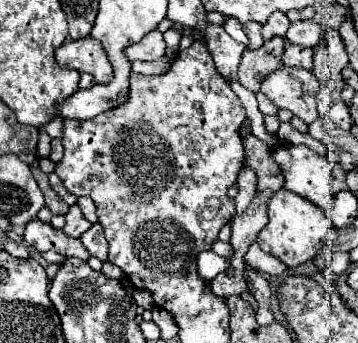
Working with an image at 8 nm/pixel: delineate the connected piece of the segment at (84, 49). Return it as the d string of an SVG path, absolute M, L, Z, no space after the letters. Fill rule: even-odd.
M94 37L62 43L56 49L56 61L62 67L90 73L96 83L108 83L112 79L112 65L102 51L102 45L94 41Z

